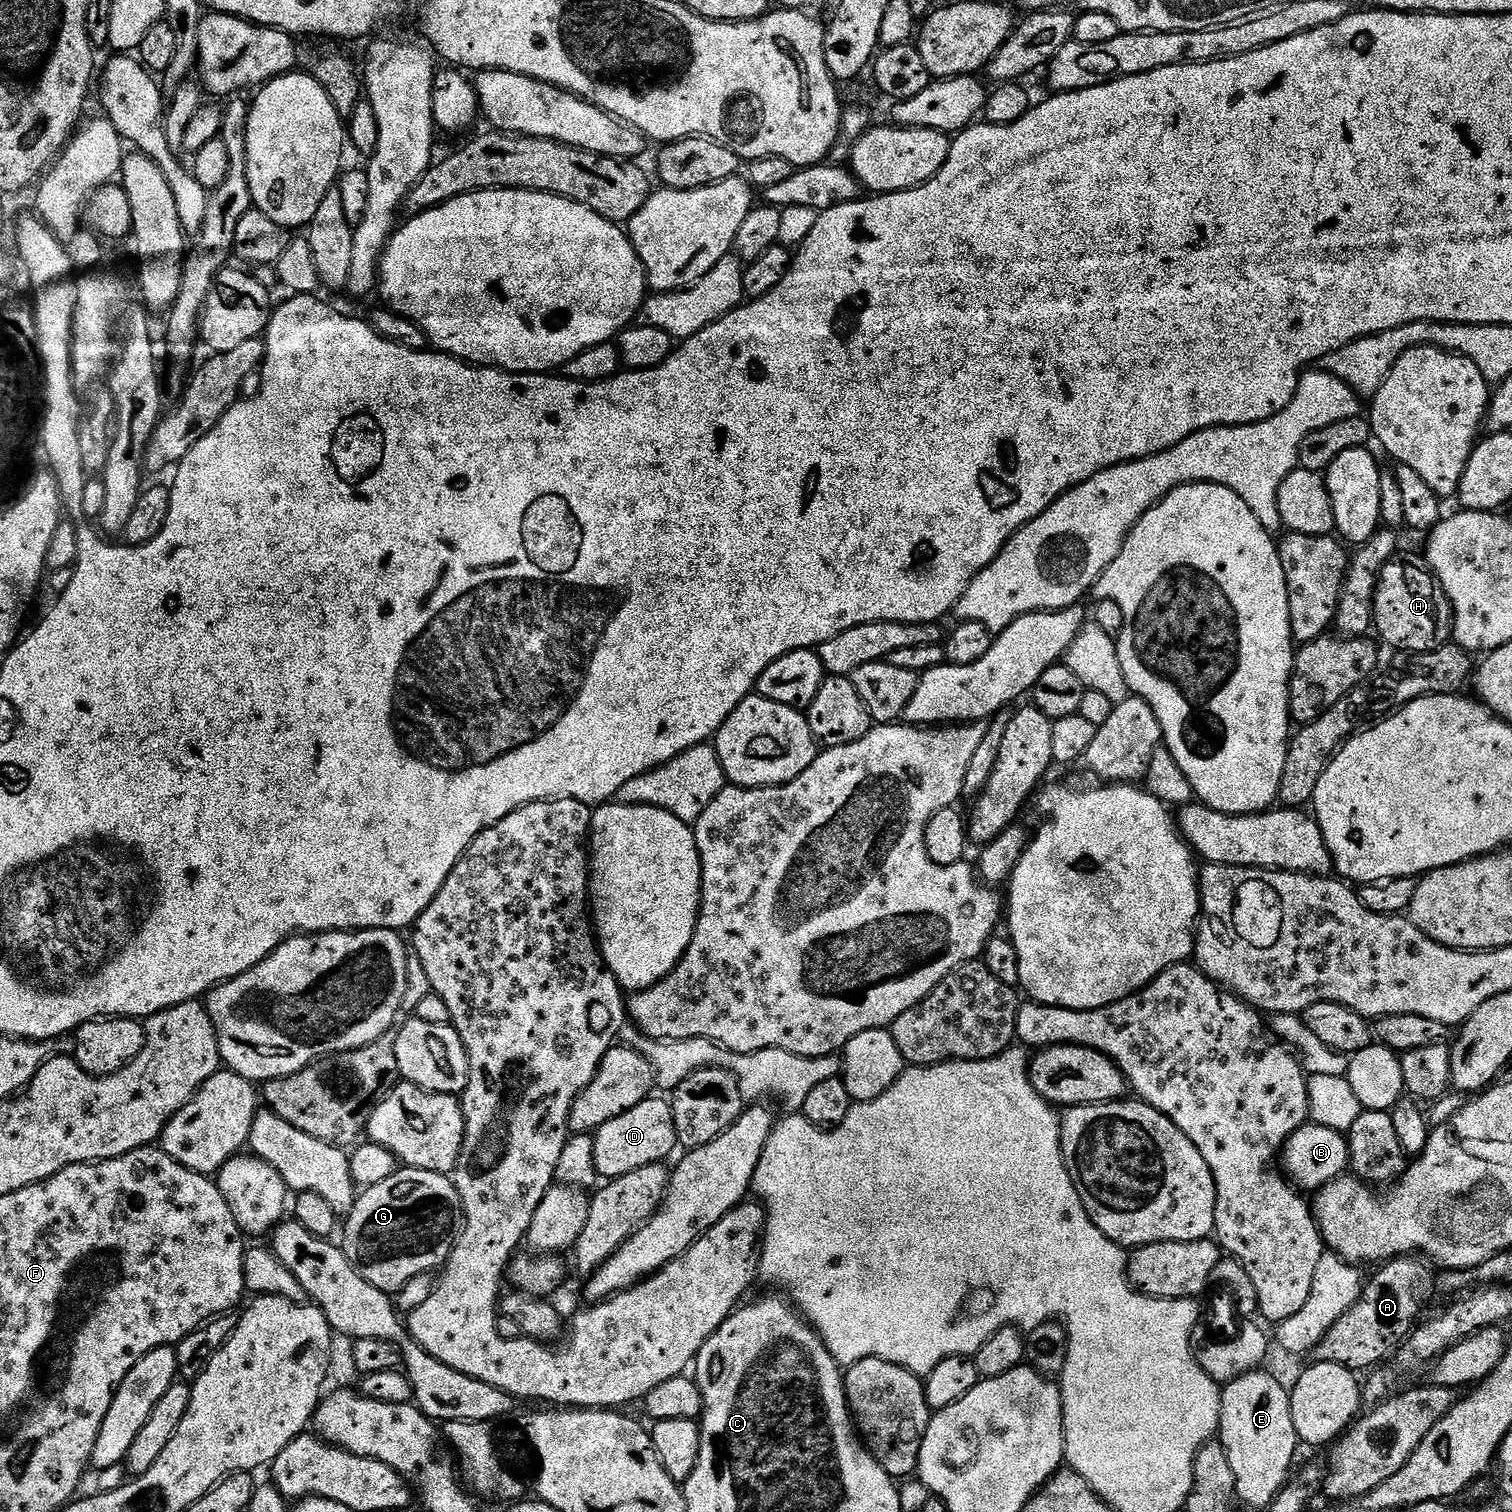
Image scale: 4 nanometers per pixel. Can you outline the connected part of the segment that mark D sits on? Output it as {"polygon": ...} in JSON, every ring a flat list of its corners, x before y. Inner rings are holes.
{"polygon":[[649,1098,638,1102,634,1110,626,1110,626,1114,610,1118,610,1122,606,1122,595,1132,594,1166,605,1181,614,1180,622,1174,630,1174,630,1170,642,1170,642,1166,664,1164,667,1156,672,1151,677,1151,672,1105,667,1099,656,1099]]}

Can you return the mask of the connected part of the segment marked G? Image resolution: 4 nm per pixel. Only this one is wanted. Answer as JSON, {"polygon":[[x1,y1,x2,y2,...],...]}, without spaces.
{"polygon":[[401,1167,390,1178,371,1184,356,1197,356,1205,348,1213,342,1224,342,1247,346,1258,378,1290,389,1294,399,1293,410,1278,418,1274,435,1273,441,1266,449,1263,456,1237,464,1226,464,1207,456,1189,455,1179,442,1172,431,1172,421,1168]]}

